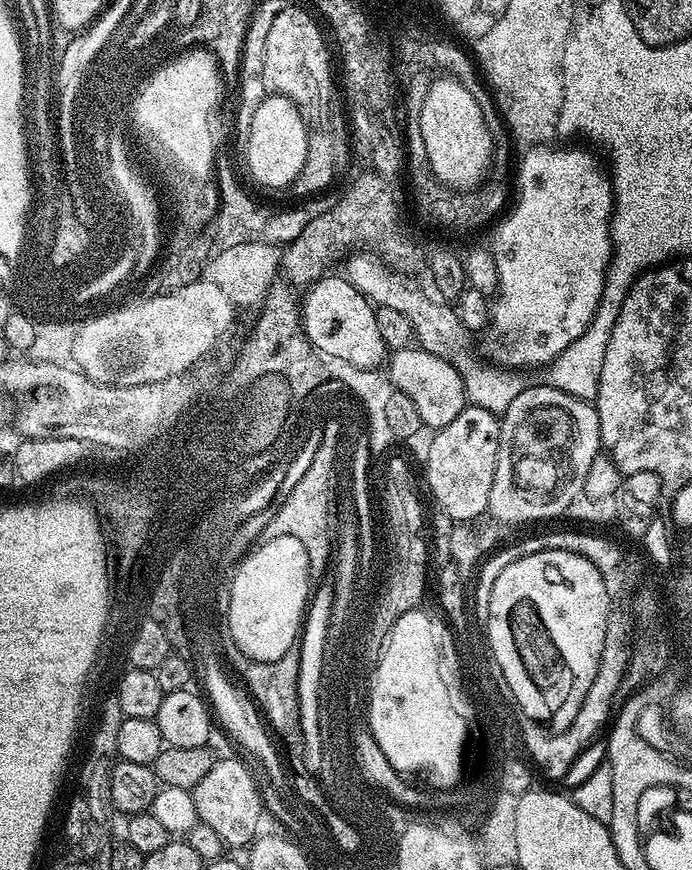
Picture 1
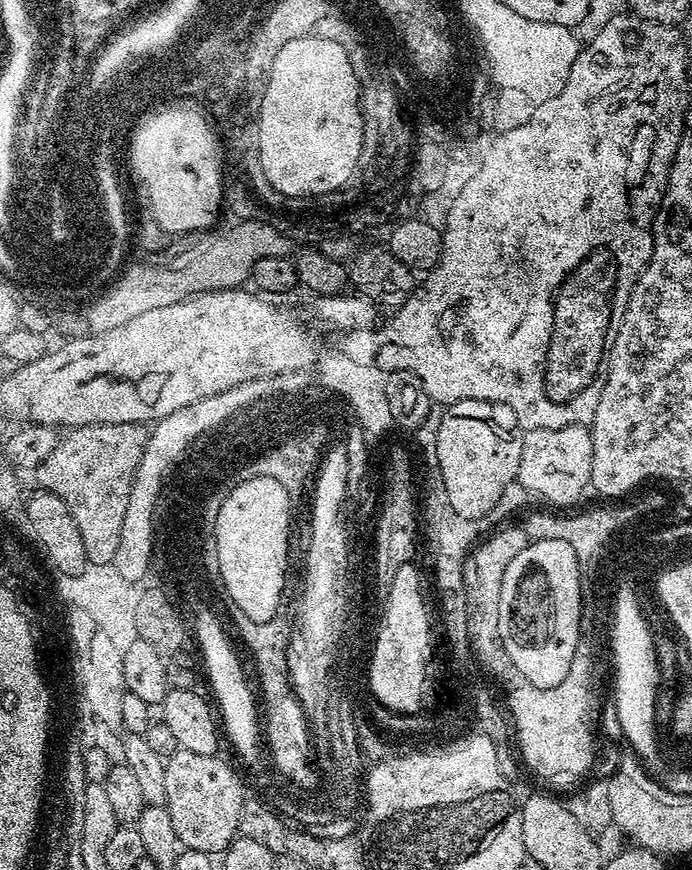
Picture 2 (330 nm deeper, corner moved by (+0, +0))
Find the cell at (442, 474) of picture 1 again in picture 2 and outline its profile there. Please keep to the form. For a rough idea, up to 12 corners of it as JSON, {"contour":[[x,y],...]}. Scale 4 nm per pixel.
{"contour":[[460,400],[436,438],[442,482],[482,518],[516,480],[508,404]]}

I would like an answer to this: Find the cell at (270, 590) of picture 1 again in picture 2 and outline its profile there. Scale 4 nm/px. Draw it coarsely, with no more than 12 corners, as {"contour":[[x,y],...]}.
{"contour":[[272,480],[238,485],[218,513],[227,599],[272,616],[290,572],[288,503]]}

